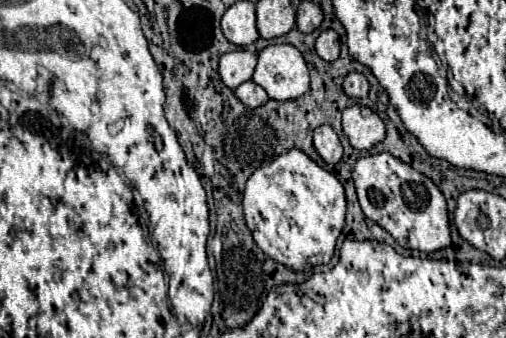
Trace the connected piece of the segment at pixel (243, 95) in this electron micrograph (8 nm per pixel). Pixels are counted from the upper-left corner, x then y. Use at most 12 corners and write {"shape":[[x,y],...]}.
{"shape":[[245,81],[235,95],[247,107],[259,107],[269,101],[263,87]]}

